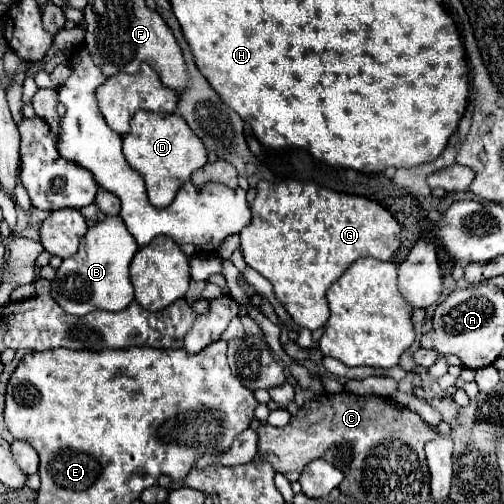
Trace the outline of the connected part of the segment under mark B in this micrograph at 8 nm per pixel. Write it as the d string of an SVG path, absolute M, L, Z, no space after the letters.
M104 217L88 227L76 255L62 261L56 279L52 281L52 297L66 313L86 315L92 311L122 311L134 299L130 283L130 261L138 251L136 239L128 233L120 217Z

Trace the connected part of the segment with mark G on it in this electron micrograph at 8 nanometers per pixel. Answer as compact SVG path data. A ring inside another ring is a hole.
M294 179L280 183L260 181L256 199L250 207L254 219L240 231L242 257L252 269L256 269L264 279L272 283L278 303L288 311L292 321L310 331L324 327L324 323L328 321L330 313L326 289L350 267L350 263L354 263L358 257L368 255L380 261L390 261L400 247L400 225L388 209L366 197L334 191L316 183L302 183Z

